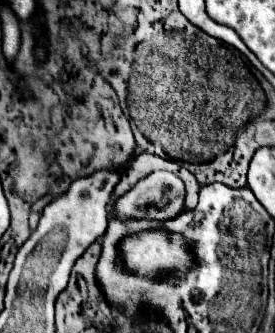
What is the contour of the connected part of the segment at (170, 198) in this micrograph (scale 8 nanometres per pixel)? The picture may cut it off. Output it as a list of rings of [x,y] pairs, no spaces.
[[[157,170],[139,180],[135,188],[117,200],[115,216],[169,220],[183,210],[183,198],[183,182],[171,172]]]

